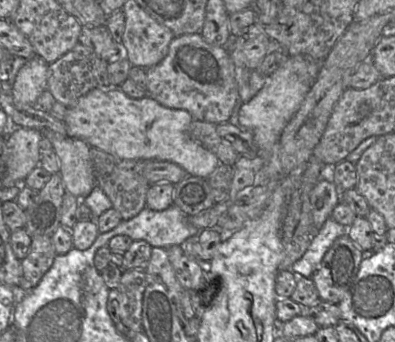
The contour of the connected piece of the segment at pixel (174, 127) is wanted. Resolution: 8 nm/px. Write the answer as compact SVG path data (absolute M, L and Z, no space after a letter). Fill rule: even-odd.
M117 87L95 88L82 96L74 106L67 107L67 109L64 123L68 137L81 139L90 147L98 148L118 158L169 161L182 167L188 175L205 179L220 164L214 153L190 137L189 128L194 118L188 111L165 107L148 95L135 99L127 96Z

